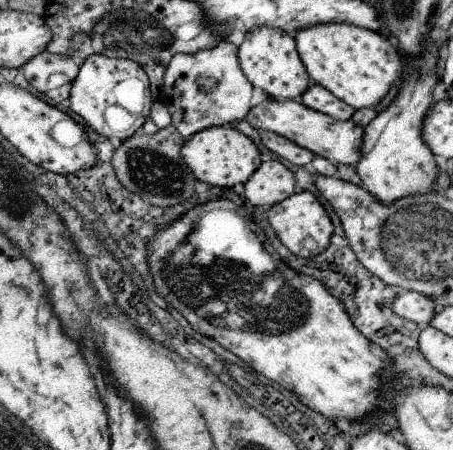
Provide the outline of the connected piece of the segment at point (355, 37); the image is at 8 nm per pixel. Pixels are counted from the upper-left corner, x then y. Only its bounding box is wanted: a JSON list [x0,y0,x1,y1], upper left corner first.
[294,23,405,110]

